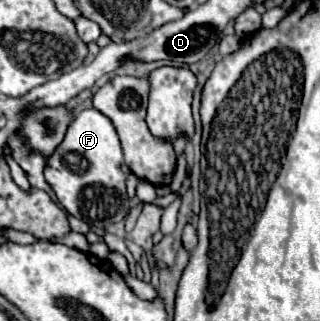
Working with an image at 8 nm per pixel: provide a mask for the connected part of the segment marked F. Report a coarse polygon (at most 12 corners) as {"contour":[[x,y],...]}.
{"contour":[[82,110],[46,162],[58,204],[88,226],[126,218],[122,148]]}

